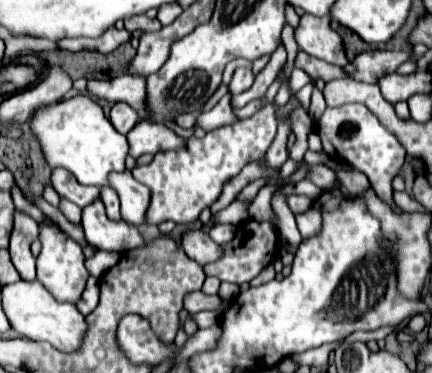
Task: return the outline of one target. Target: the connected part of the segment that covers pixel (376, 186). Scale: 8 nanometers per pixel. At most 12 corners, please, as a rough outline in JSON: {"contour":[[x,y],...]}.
{"contour":[[363,104],[327,108],[323,150],[393,202],[405,148]]}

